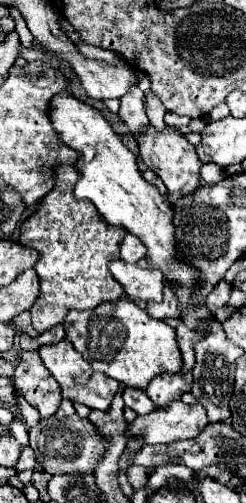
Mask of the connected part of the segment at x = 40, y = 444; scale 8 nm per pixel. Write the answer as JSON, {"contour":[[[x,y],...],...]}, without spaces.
{"contour":[[[77,413],[63,419],[57,415],[41,419],[39,425],[29,431],[29,447],[35,451],[35,457],[47,475],[93,475],[93,467],[105,453],[103,437],[97,433],[95,425]]]}

